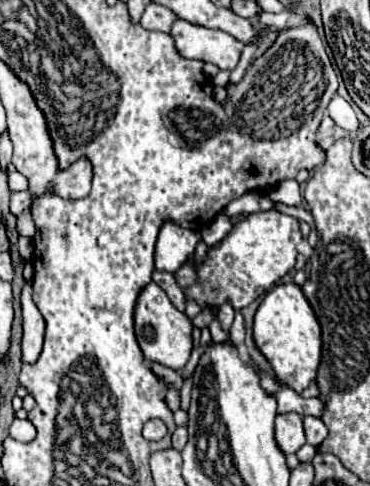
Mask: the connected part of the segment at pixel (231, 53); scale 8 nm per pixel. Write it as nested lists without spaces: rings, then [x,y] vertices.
[[[186,20],[174,22],[172,38],[186,58],[198,58],[216,64],[220,70],[234,70],[244,44],[222,30],[210,30]]]

